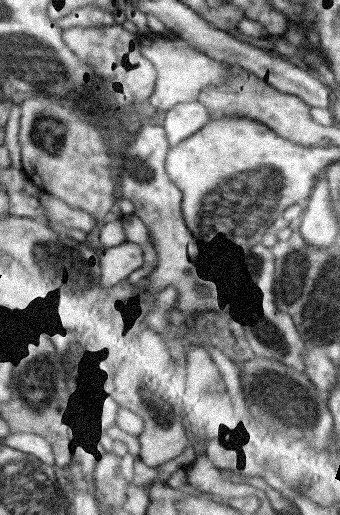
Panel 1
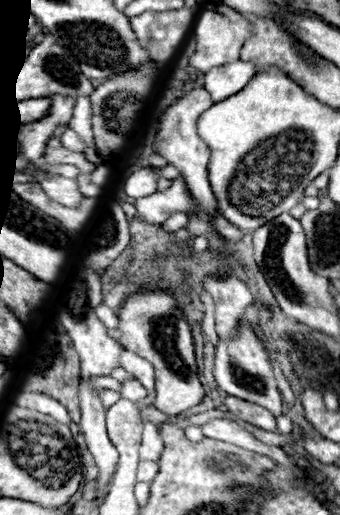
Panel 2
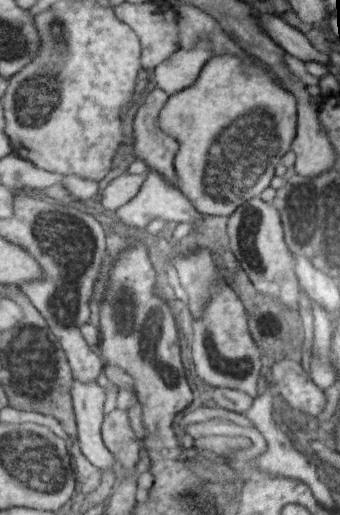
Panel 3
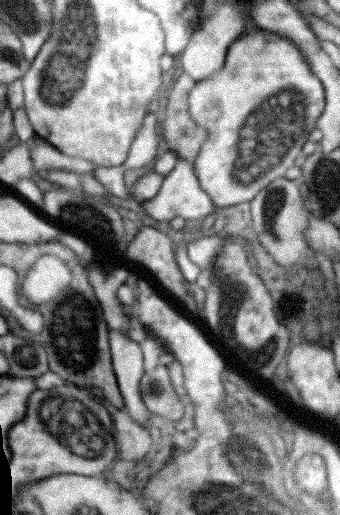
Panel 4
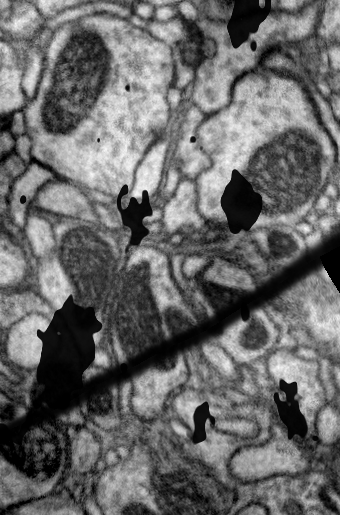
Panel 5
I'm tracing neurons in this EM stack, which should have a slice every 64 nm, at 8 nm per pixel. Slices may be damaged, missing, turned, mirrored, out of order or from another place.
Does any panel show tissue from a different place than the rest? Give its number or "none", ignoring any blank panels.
none

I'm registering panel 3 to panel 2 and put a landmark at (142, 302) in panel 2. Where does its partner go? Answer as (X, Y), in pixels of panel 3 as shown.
(126, 313)

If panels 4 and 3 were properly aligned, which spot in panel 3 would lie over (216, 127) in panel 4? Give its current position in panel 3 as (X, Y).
(190, 136)

